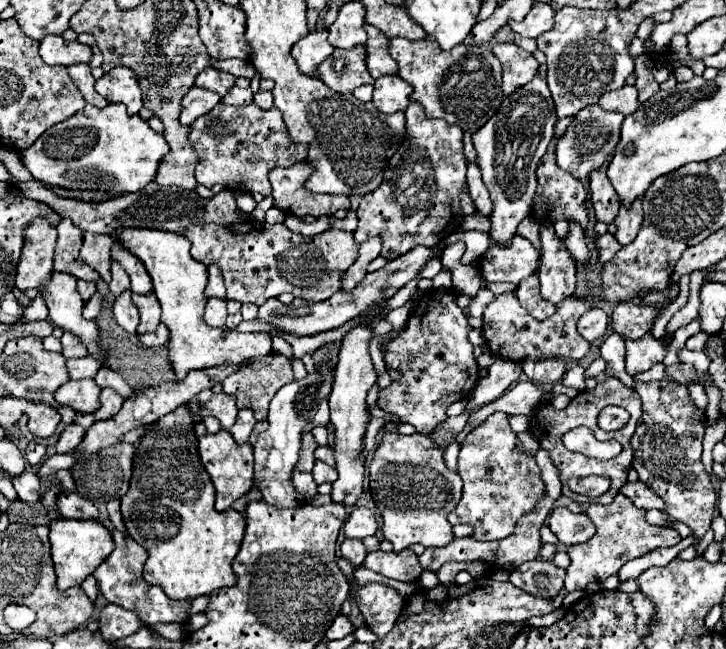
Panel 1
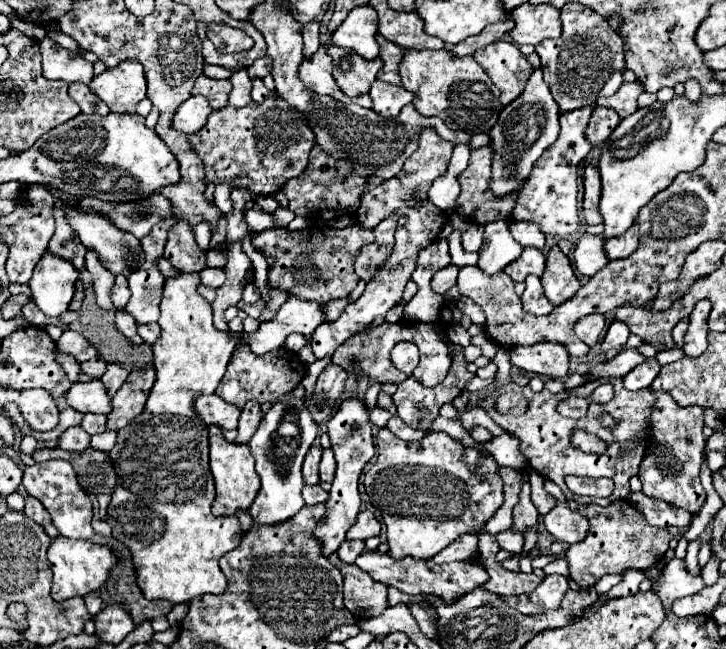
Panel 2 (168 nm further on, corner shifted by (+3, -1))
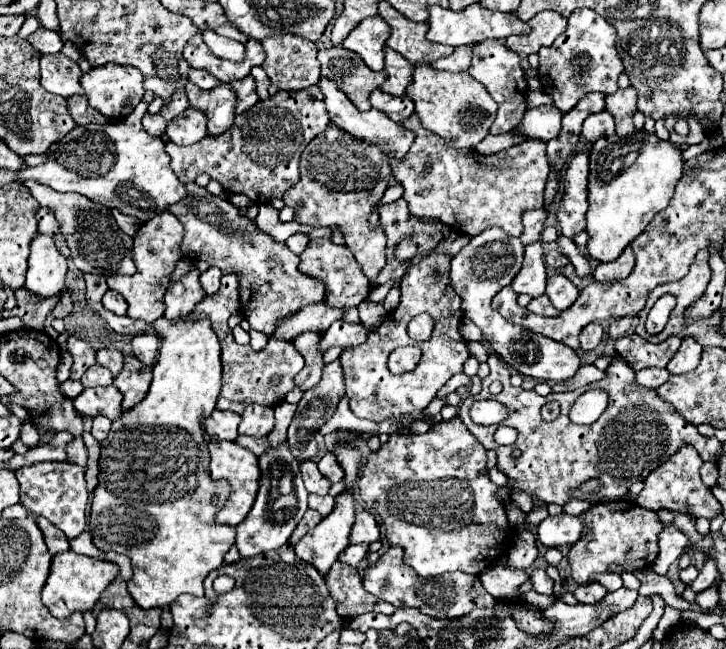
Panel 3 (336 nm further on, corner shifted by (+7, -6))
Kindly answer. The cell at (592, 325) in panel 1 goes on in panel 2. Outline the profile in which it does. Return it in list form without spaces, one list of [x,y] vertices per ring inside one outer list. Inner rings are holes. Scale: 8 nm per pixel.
[[[589,314],[583,316],[577,324],[575,324],[575,334],[587,344],[587,346],[595,346],[601,332],[605,328],[605,316],[601,314]]]

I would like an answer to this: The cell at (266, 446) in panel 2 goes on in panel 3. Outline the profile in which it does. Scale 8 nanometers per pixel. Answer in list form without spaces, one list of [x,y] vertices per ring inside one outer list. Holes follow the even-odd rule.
[[[289,441],[279,443],[275,449],[269,447],[259,459],[259,469],[261,469],[261,479],[259,479],[259,493],[253,503],[253,509],[249,515],[237,525],[237,549],[241,557],[255,557],[259,553],[271,551],[281,547],[301,521],[301,517],[307,511],[307,489],[303,487],[301,471],[299,471],[299,461],[293,461],[291,445]]]

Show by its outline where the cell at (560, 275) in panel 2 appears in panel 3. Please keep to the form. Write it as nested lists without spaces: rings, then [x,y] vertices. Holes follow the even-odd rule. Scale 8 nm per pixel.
[[[555,273],[547,279],[545,295],[551,299],[555,309],[563,311],[563,309],[571,307],[573,301],[579,297],[579,289],[563,273]]]

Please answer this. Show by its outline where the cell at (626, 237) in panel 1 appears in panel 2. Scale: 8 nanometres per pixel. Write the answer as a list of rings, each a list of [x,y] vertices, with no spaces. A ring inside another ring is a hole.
[[[637,224],[633,228],[629,228],[629,232],[625,232],[625,236],[613,238],[613,240],[605,240],[605,254],[609,260],[621,260],[631,256],[639,246],[639,228]]]

